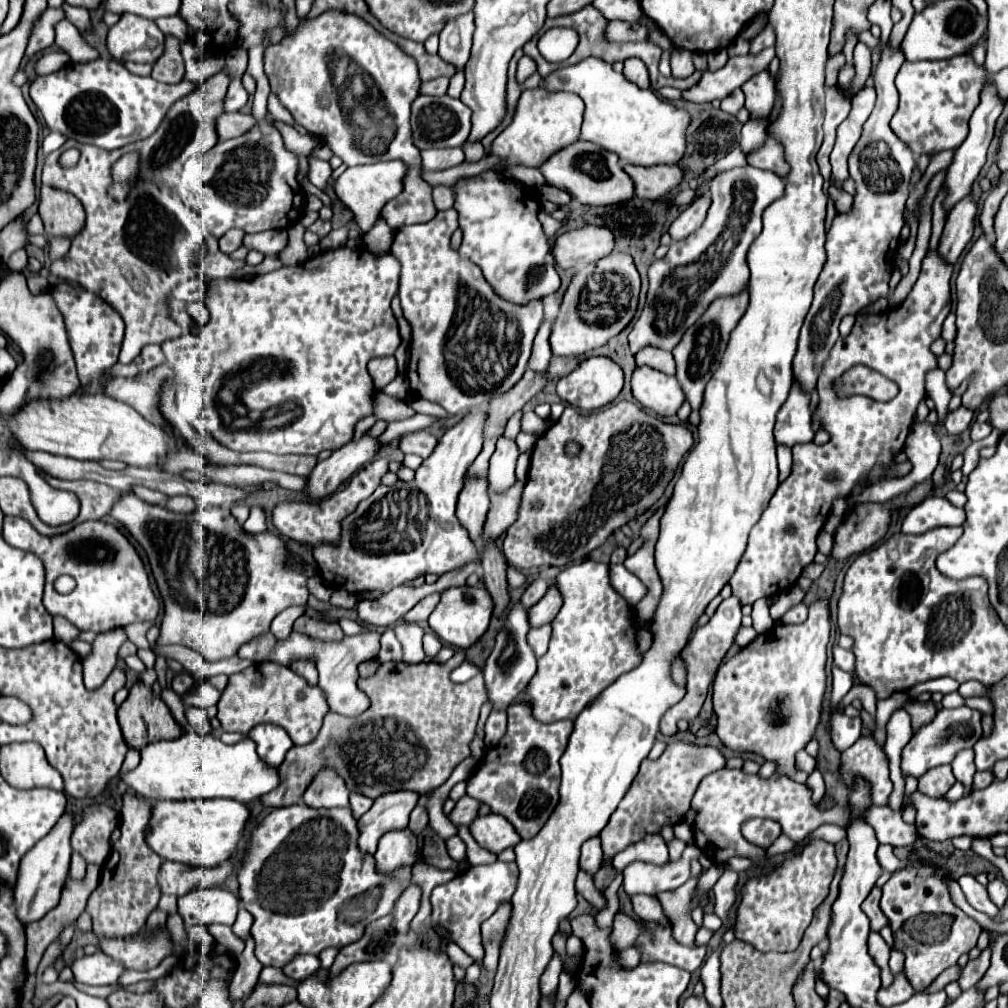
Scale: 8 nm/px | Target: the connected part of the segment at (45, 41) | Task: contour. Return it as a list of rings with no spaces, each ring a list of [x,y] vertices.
[[[46,7],[42,17],[34,23],[34,27],[30,31],[26,57],[34,57],[36,53],[44,51],[44,47],[50,47],[54,43],[54,25],[62,19],[66,19],[62,13],[62,7],[56,7],[56,9]]]

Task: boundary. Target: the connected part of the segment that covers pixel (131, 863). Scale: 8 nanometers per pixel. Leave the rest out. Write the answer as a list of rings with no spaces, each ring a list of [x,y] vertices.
[[[126,793],[124,805],[120,811],[120,831],[122,837],[112,845],[112,853],[102,865],[100,885],[90,895],[86,903],[86,913],[94,921],[92,933],[96,937],[134,937],[134,933],[142,931],[148,915],[156,909],[160,899],[158,887],[158,871],[162,865],[162,857],[158,857],[146,845],[146,827],[150,819],[150,803]]]

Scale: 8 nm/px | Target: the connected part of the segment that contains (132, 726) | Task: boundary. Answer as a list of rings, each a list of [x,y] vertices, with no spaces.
[[[136,683],[130,689],[128,699],[118,709],[118,721],[120,721],[122,733],[126,737],[126,743],[130,747],[136,747],[136,749],[142,749],[150,741],[156,741],[156,739],[176,739],[176,737],[180,737],[184,733],[184,727],[176,723],[176,719],[172,717],[170,709],[166,707],[166,703],[160,697],[154,697],[152,689],[142,685],[142,683]]]

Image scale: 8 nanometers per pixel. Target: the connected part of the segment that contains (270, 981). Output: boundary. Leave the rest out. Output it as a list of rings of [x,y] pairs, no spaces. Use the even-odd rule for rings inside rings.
[[[264,967],[262,973],[260,973],[260,981],[266,983],[266,985],[290,985],[296,987],[298,983],[294,982],[293,979],[286,977],[282,973],[282,969],[274,969],[274,967]]]

